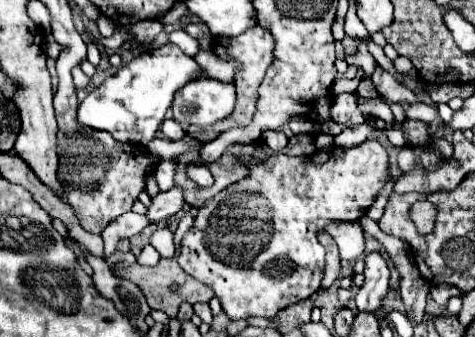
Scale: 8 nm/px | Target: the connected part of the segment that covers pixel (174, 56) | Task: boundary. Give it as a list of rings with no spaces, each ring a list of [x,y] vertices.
[[[166,43],[152,53],[136,55],[128,65],[120,67],[116,75],[108,77],[100,87],[88,93],[78,107],[78,121],[80,125],[108,131],[118,141],[148,145],[162,125],[174,93],[202,75],[204,73],[194,57],[182,53],[174,43]]]

